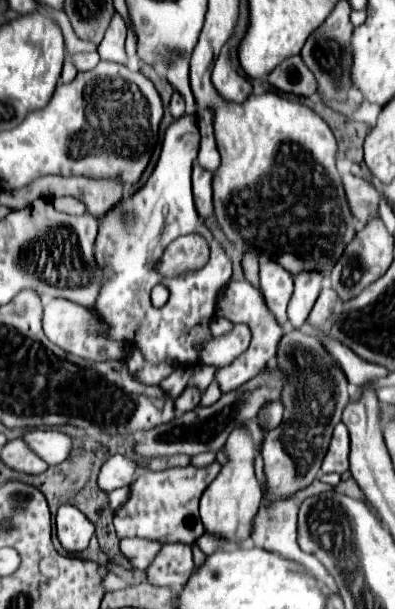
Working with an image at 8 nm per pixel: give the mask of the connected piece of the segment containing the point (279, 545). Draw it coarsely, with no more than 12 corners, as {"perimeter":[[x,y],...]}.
{"perimeter":[[295,498],[263,500],[251,540],[307,568]]}

